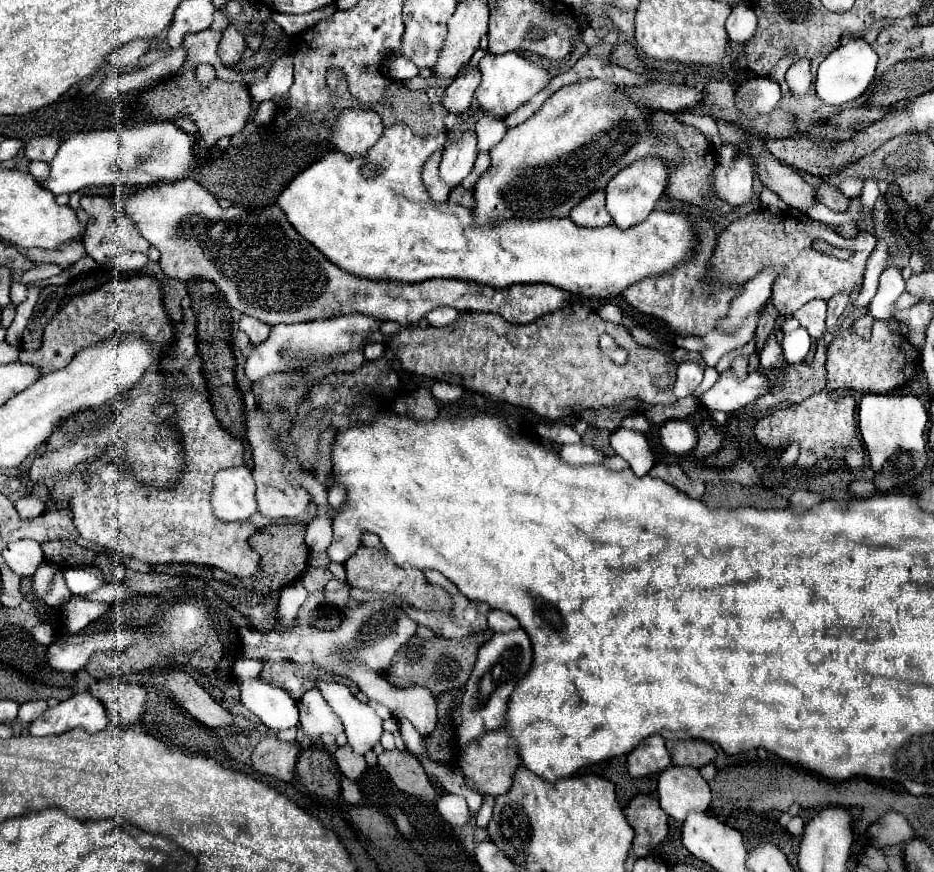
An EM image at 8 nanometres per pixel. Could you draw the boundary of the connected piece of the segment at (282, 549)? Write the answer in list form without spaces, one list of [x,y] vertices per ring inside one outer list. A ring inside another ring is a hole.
[[[295,523],[295,525],[271,525],[265,527],[261,531],[257,531],[251,539],[249,539],[251,547],[259,553],[261,557],[261,571],[249,579],[237,579],[231,575],[229,583],[233,585],[243,585],[247,589],[253,589],[257,593],[271,593],[271,591],[279,591],[285,585],[293,583],[295,579],[301,577],[301,573],[307,569],[307,557],[309,557],[309,549],[305,545],[305,525],[303,523]]]

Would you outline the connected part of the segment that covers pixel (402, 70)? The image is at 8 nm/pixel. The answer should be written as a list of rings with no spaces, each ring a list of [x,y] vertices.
[[[403,55],[389,57],[385,63],[385,75],[393,81],[407,81],[417,77],[417,73],[419,69],[413,65],[413,61],[409,61],[409,57],[403,57]]]

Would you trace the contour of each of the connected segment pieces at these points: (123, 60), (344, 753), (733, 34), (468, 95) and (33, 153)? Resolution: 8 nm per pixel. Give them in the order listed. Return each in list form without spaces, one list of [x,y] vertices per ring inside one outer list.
[[[137,39],[127,45],[121,45],[121,49],[115,49],[115,53],[109,55],[109,63],[113,63],[119,69],[135,67],[139,63],[139,57],[145,55],[151,47],[151,39]]]
[[[349,745],[337,747],[337,751],[335,751],[333,757],[335,757],[341,773],[343,773],[345,777],[349,777],[349,779],[359,779],[361,773],[365,771],[365,767],[367,767],[365,759],[363,759],[361,755],[353,753],[353,749],[351,749]]]
[[[749,5],[733,7],[731,15],[727,17],[725,27],[727,27],[729,41],[747,43],[755,35],[755,27],[757,27],[757,19],[755,19],[753,9]]]
[[[467,65],[467,67],[457,75],[457,79],[445,89],[445,97],[443,97],[441,105],[443,105],[449,113],[463,115],[463,113],[469,111],[469,107],[471,107],[473,93],[475,93],[479,81],[481,81],[479,69]]]
[[[47,135],[47,137],[31,139],[25,147],[25,157],[29,161],[47,161],[49,163],[57,155],[61,143],[63,143],[63,139],[59,135]]]

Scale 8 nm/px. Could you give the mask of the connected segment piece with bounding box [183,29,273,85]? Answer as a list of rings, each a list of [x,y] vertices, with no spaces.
[[[205,29],[201,33],[193,33],[189,37],[185,37],[183,47],[189,51],[187,61],[199,65],[199,63],[211,63],[216,70],[217,77],[227,82],[240,82],[245,85],[263,79],[269,72],[272,61],[267,62],[263,67],[246,73],[229,72],[229,68],[225,67],[221,59],[219,59],[219,41],[221,41],[221,31],[213,31],[213,29]]]

